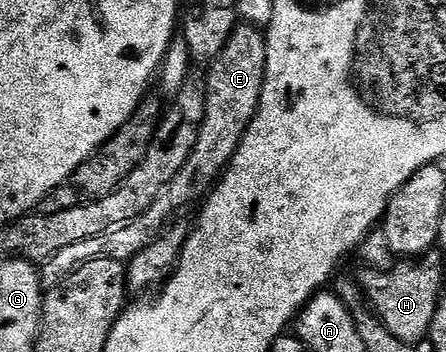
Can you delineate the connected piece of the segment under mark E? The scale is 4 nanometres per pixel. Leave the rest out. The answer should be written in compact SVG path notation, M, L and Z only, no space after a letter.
M244 22L232 31L219 60L211 61L207 69L206 118L202 122L202 130L198 132L198 142L194 142L194 150L186 160L186 166L178 172L178 178L174 178L174 182L158 198L158 202L154 202L154 206L150 206L150 210L146 210L142 218L98 238L86 238L82 242L76 242L74 246L68 246L66 250L54 254L54 258L45 260L39 269L40 283L45 289L56 288L71 272L76 272L81 264L91 260L131 262L139 252L146 250L146 246L160 239L165 229L173 223L172 215L175 212L190 207L195 200L200 202L207 197L234 158L242 138L248 132L250 122L260 109L262 86L266 78L267 45L265 33L253 24Z

